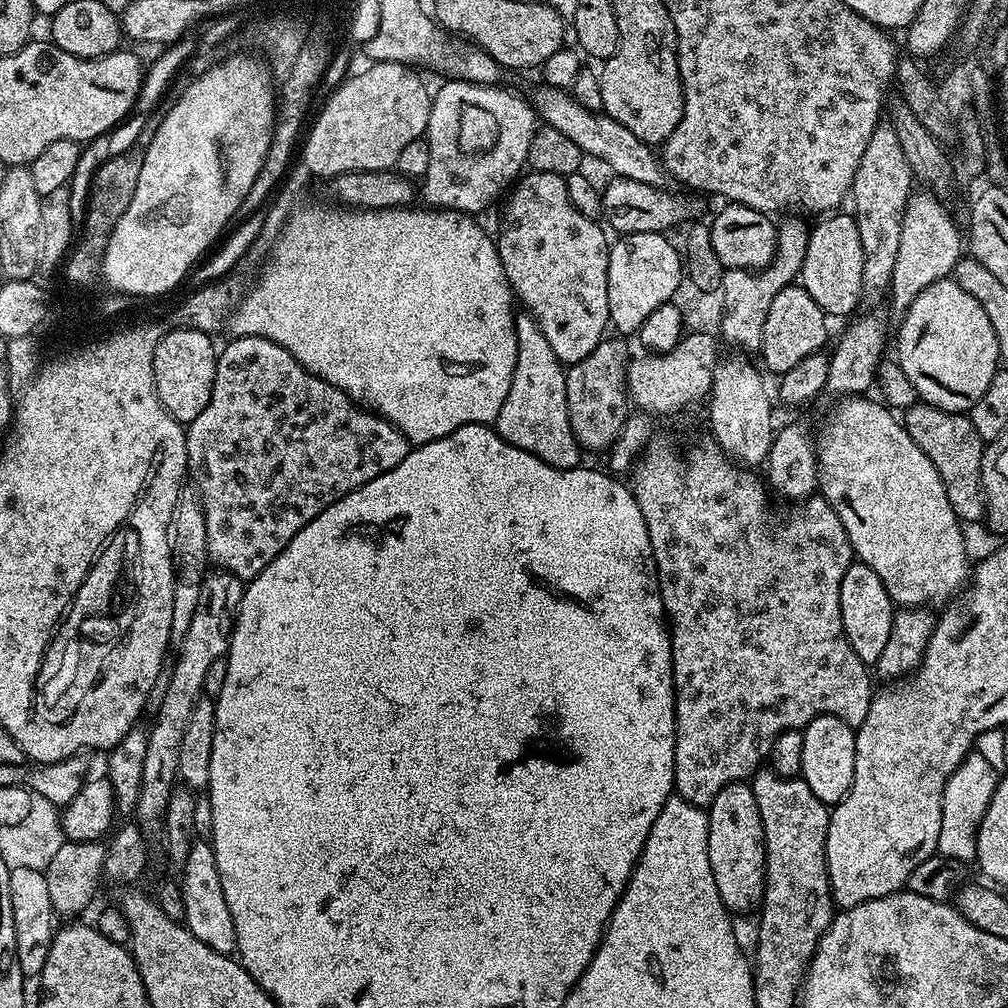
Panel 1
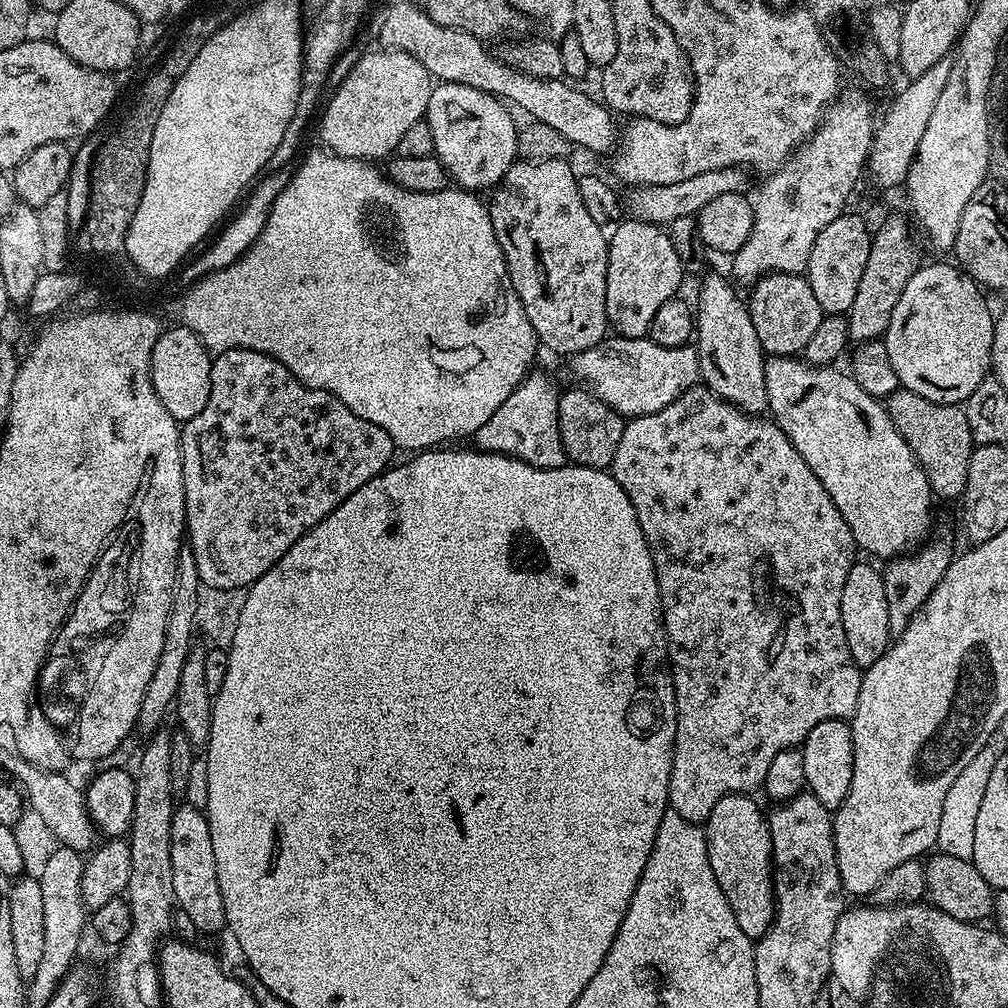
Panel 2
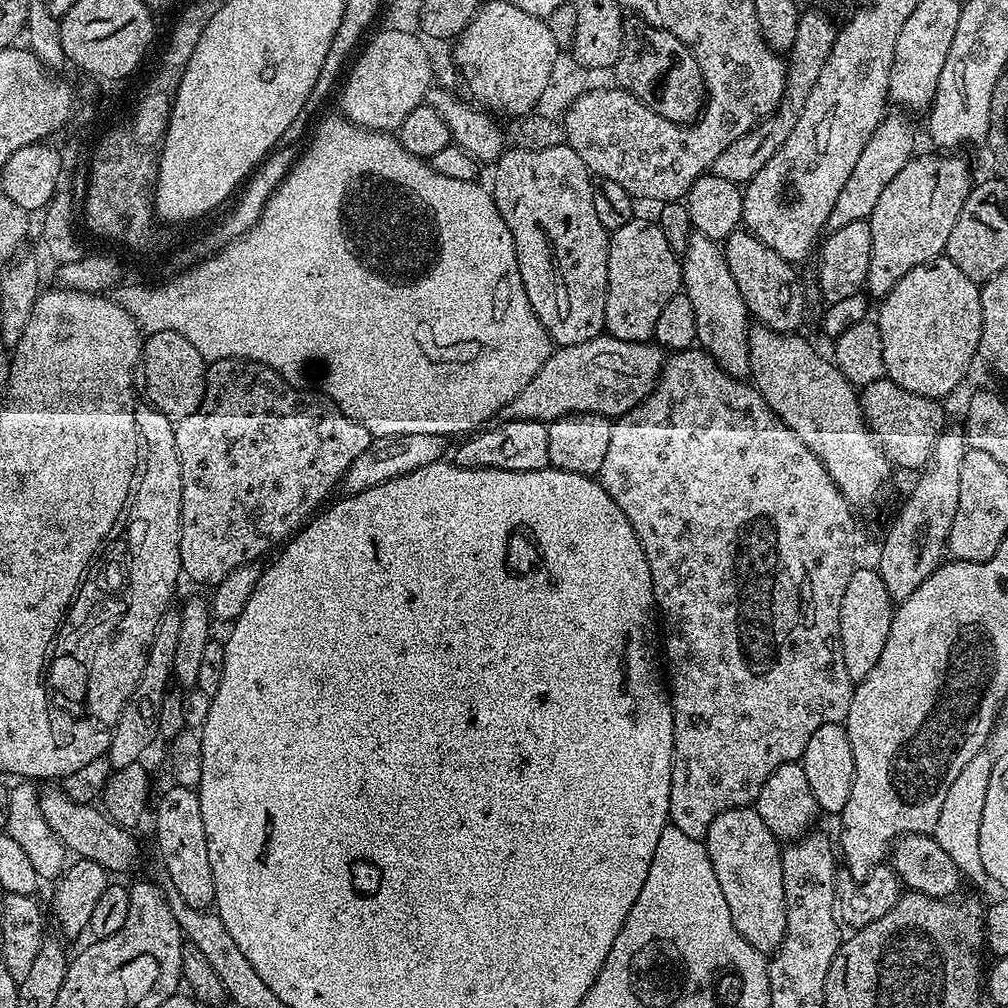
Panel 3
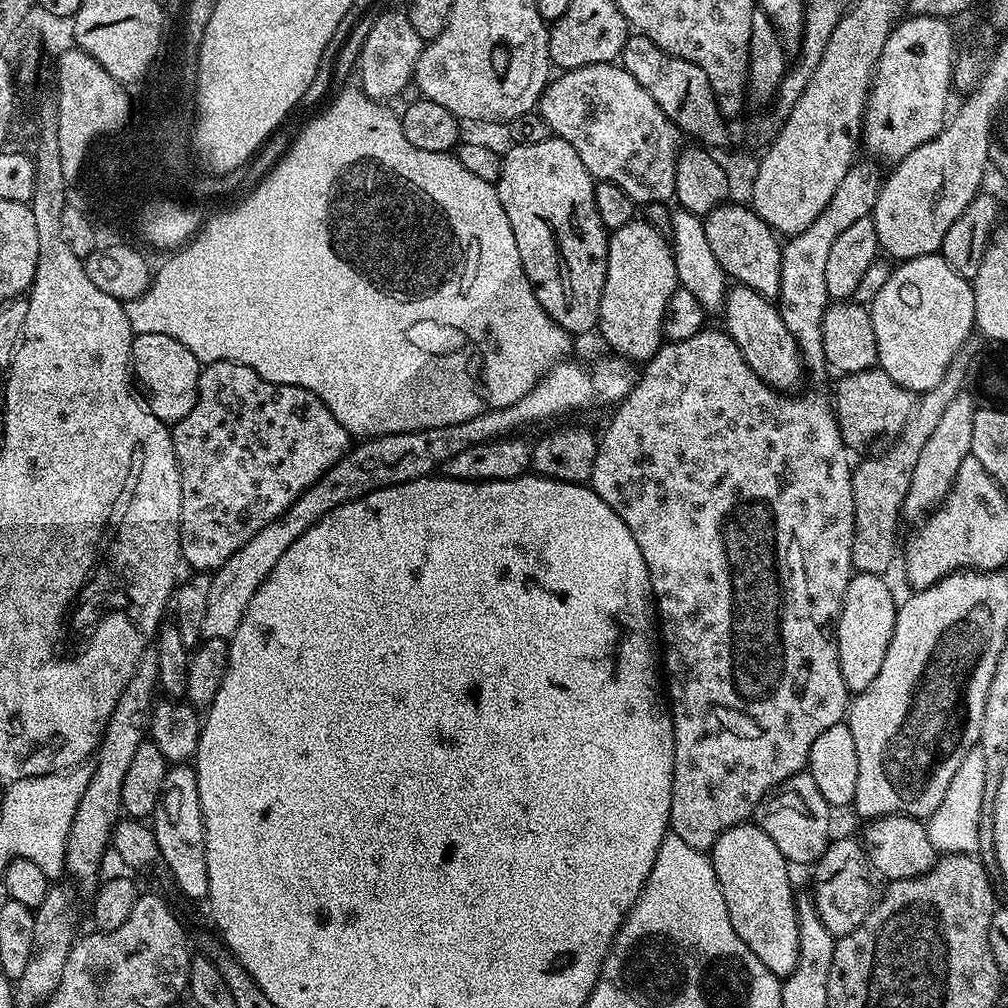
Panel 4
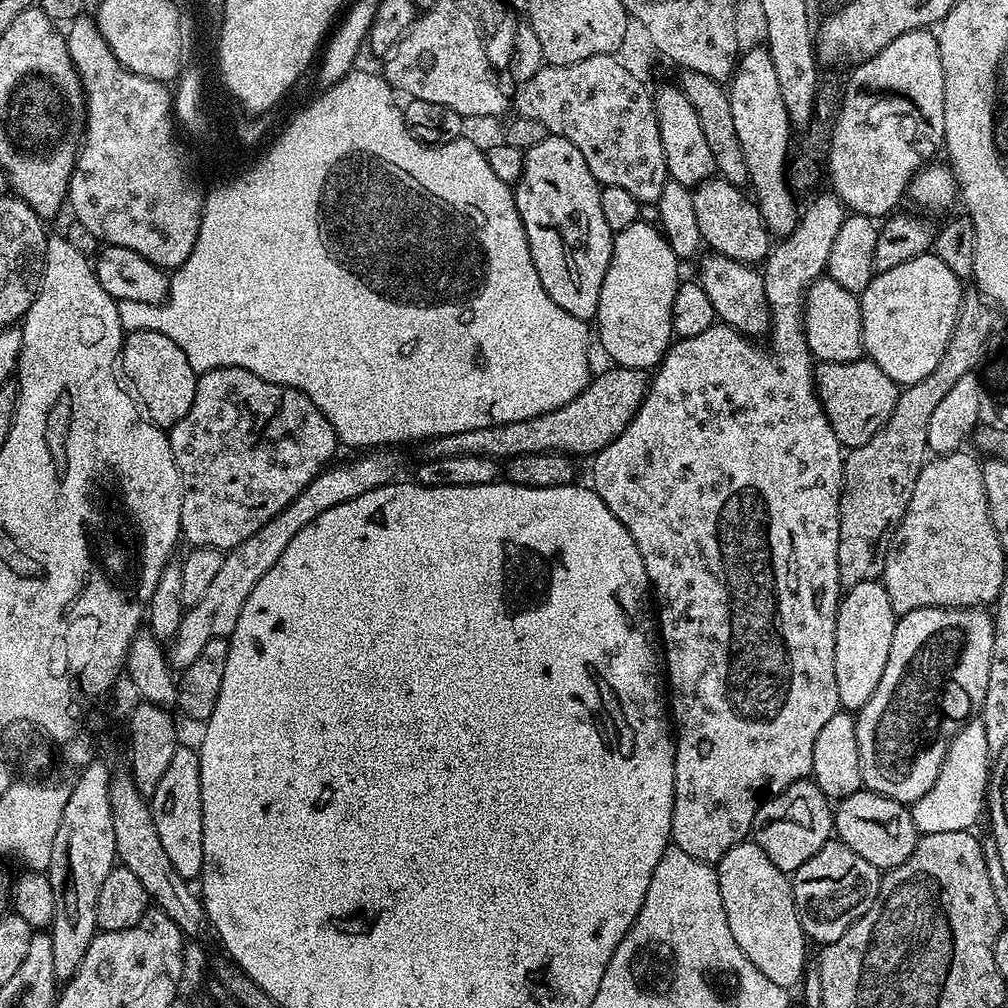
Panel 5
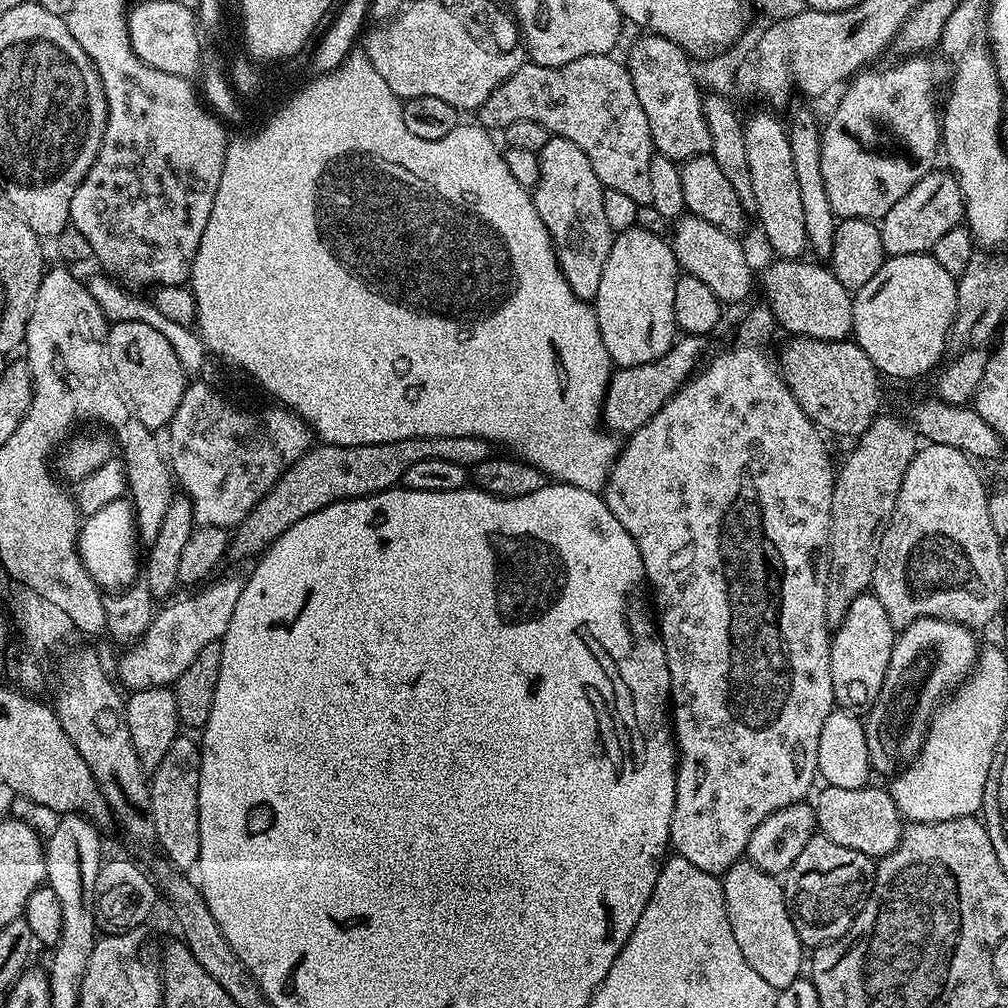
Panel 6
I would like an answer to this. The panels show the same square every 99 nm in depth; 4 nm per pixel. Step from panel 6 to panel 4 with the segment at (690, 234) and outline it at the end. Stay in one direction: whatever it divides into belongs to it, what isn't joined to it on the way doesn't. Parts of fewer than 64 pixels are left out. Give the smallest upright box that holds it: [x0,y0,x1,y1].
[723,286,806,394]

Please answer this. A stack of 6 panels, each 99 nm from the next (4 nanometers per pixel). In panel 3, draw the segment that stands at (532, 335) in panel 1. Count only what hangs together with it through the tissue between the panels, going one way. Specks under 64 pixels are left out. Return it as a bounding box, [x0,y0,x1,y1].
[454,420,550,472]

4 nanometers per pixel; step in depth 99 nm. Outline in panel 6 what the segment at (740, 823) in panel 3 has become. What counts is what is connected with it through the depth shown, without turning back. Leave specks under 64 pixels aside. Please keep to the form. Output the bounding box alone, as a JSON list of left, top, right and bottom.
[722,858,806,989]

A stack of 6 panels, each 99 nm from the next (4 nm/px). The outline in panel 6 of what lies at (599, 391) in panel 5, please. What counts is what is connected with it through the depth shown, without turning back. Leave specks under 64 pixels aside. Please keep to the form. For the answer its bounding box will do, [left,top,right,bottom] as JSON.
[230,334,705,561]

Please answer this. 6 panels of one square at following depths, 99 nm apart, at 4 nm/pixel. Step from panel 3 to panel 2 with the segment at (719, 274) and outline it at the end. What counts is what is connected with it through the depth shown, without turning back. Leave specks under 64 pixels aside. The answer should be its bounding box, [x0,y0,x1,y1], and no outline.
[694,276,768,414]

